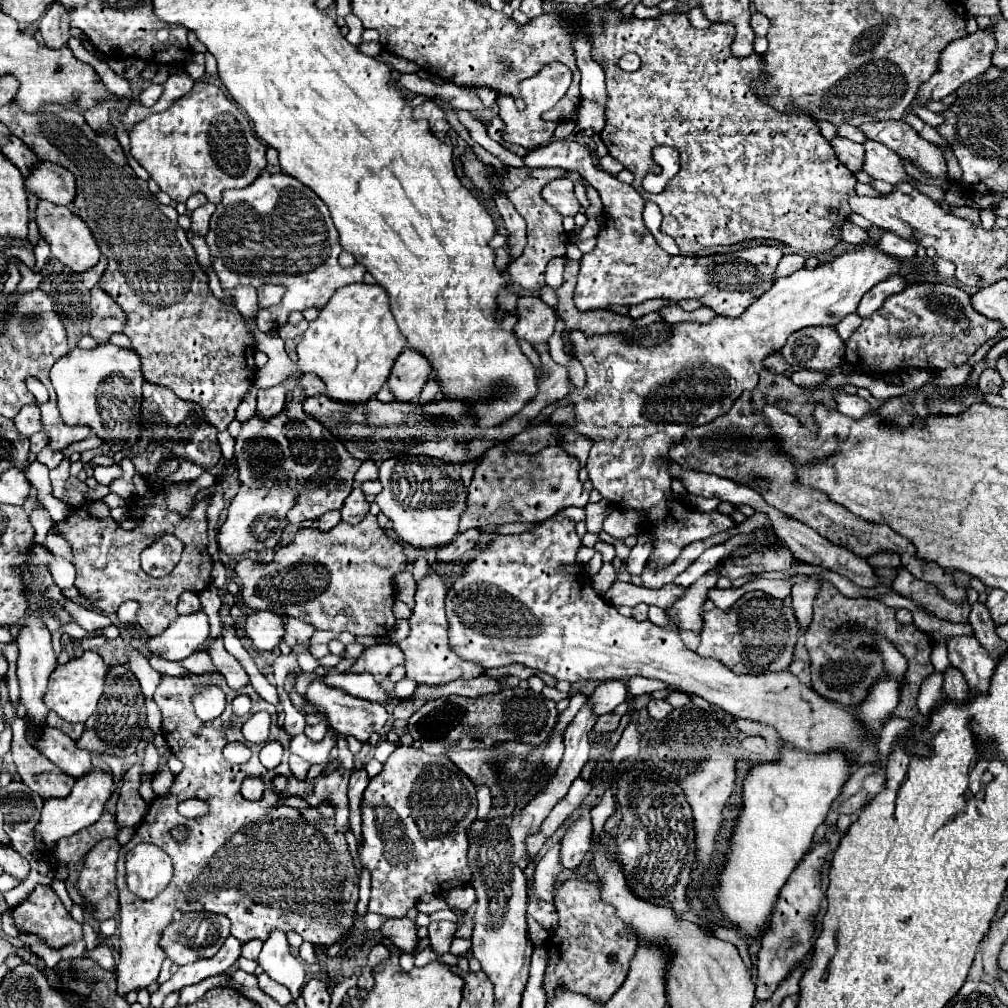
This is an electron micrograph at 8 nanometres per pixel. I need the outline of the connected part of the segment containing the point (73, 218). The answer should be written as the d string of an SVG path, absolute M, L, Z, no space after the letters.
M41 201L41 203L37 203L37 209L33 211L33 215L35 215L35 223L39 227L41 237L51 247L51 255L55 259L59 259L63 265L71 267L71 271L81 273L99 261L101 253L99 253L99 247L91 235L89 227L85 227L85 223L77 215L73 215L67 205L55 205L49 201Z

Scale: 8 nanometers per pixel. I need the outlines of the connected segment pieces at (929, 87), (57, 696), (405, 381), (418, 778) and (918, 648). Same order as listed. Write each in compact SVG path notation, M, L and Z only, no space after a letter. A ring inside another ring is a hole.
M993 25L987 29L979 29L963 39L955 39L951 41L939 59L939 69L933 73L933 77L929 79L929 83L925 83L925 87L921 87L919 91L919 99L943 99L945 95L955 93L963 83L975 79L977 75L981 75L985 69L989 69L993 65L993 53L995 53L997 41L995 41L995 33L993 33Z
M85 651L81 657L71 659L65 665L57 665L55 671L49 675L49 687L43 697L45 705L69 723L87 721L93 715L99 697L103 695L103 679L107 671L109 671L109 665L105 665L101 655L95 651Z
M405 347L395 359L395 365L387 379L387 387L397 401L411 401L419 397L427 379L429 363L425 363L425 359L421 359L421 355L417 355L413 349Z
M399 745L383 763L383 771L369 781L363 793L361 813L363 841L357 847L357 855L359 863L371 873L371 913L401 919L423 895L435 895L437 891L441 895L443 891L471 883L465 831L477 817L475 785L445 755L429 755L421 749Z
M829 581L823 583L823 587L819 589L819 593L815 597L813 619L805 631L805 647L811 655L811 685L813 685L813 689L825 699L831 699L845 707L855 707L863 699L865 689L877 679L877 675L883 673L881 657L877 655L877 651L873 647L873 637L869 633L885 635L909 659L905 687L901 689L901 703L893 715L903 717L903 719L913 719L917 715L915 701L919 695L919 685L927 675L933 673L933 665L925 665L925 635L921 635L921 631L915 625L901 625L895 619L895 609L883 605L881 601L867 599L867 597L849 599L849 597L841 595L839 589ZM841 623L855 623L855 625L863 627L863 631L853 635L849 639L849 643L831 645L829 637L831 637L833 629L839 627Z

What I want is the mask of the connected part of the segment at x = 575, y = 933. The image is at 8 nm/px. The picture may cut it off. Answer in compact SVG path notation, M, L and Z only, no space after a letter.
M581 877L565 879L557 887L555 909L559 927L549 941L549 963L543 979L547 1003L551 1003L561 989L589 995L593 1001L605 1003L623 985L633 953L637 951L633 929L625 927L625 923L613 915L613 907L601 903L597 883Z

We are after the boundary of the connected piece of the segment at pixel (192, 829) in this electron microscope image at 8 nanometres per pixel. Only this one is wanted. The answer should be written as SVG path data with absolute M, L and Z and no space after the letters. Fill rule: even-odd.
M193 673L183 677L161 675L161 683L153 695L163 713L161 731L173 755L185 765L183 771L175 777L169 797L163 799L169 799L171 803L201 799L207 803L209 813L195 819L185 819L179 815L179 811L155 811L155 805L151 805L133 839L121 847L117 861L117 889L121 897L121 959L115 971L117 991L121 995L127 995L133 989L143 989L157 981L161 963L165 959L165 949L159 945L163 935L161 931L171 923L171 915L175 911L221 913L231 919L231 935L241 943L249 939L265 941L269 931L277 927L285 933L297 931L305 941L313 945L317 943L329 947L341 935L349 935L353 929L351 917L359 899L359 879L355 875L353 857L349 855L345 841L345 831L349 829L345 791L329 791L317 797L305 793L287 793L291 797L299 795L305 799L309 805L305 809L283 805L283 795L275 795L271 791L267 803L245 799L241 795L241 785L247 777L259 777L261 781L269 783L269 777L273 777L275 771L269 771L259 763L259 751L265 743L245 741L241 727L253 713L261 709L271 715L271 725L277 725L277 709L263 701L249 683L239 691L225 687L227 707L221 717L213 721L199 721L191 707L191 685L205 683L207 679L209 677L205 675ZM239 693L249 695L253 701L251 713L245 717L237 717L231 709L231 699ZM227 741L245 743L253 751L251 761L245 765L231 765L221 759L221 747ZM323 799L329 799L337 805L333 819L321 819L313 811L313 807ZM179 823L189 827L189 839L181 845L175 845L175 839L169 831ZM141 841L161 847L173 859L175 867L167 889L151 901L135 897L125 885L125 855Z

